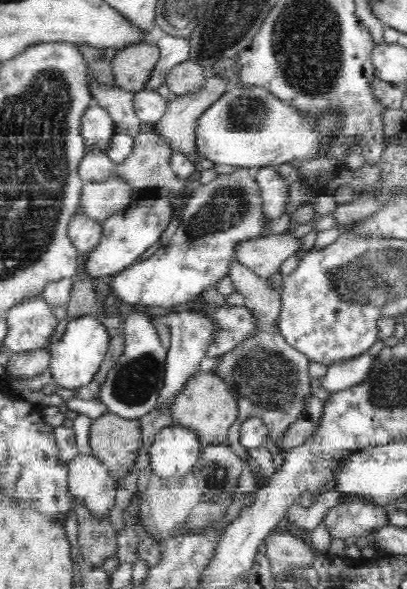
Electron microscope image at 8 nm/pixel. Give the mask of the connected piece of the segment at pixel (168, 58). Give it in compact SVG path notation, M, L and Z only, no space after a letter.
M163 34L155 44L160 49L160 60L145 89L159 89L166 80L169 70L189 59L190 44L185 37Z

